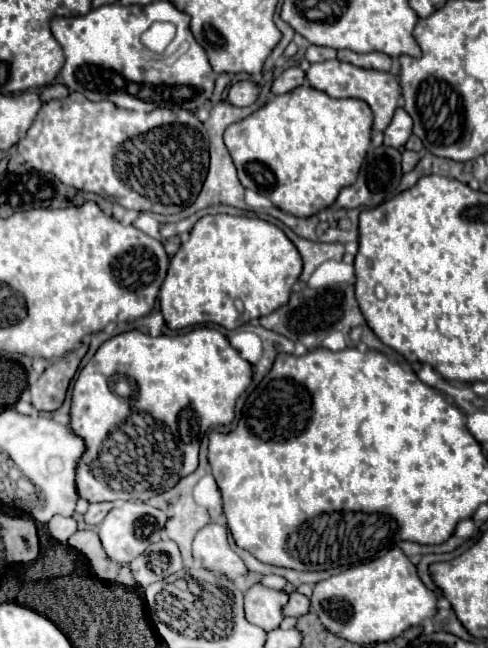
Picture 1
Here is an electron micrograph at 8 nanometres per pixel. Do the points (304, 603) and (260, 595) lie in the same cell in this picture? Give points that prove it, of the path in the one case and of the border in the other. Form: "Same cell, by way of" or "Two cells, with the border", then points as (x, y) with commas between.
Two cells, with the border (285, 617), (283, 611), (285, 605), (288, 603), (289, 600), (289, 592)

